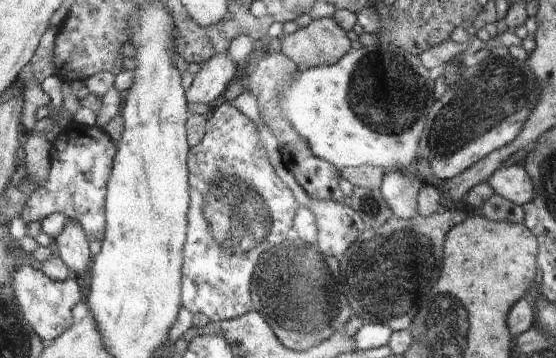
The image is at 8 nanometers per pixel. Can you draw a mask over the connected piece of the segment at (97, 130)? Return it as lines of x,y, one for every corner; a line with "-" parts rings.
69,123
57,130
51,145
51,171
48,181
27,198
25,207
18,217
22,218
25,224
30,224
35,220
43,221
51,214
60,212
80,223
87,233
88,242
102,243
105,239
105,196
116,145
100,126
91,127
78,123

